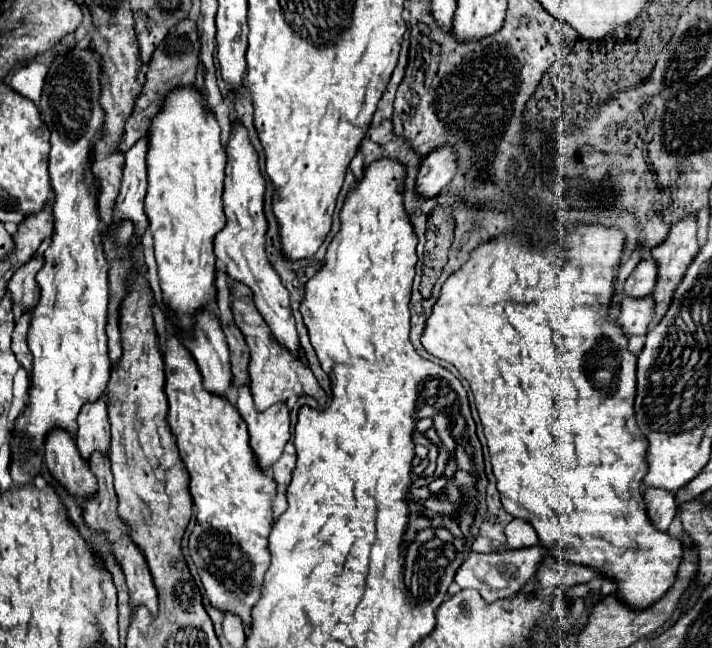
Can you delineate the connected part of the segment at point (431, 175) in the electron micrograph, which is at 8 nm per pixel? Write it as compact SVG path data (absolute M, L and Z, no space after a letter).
M446 146L426 156L416 176L416 194L420 198L436 198L454 178L454 152Z

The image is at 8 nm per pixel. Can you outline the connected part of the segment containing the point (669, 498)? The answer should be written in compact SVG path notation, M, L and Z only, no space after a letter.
M646 488L644 500L648 506L648 516L660 530L668 530L672 518L678 512L678 502L674 498L674 492L658 490L658 488Z

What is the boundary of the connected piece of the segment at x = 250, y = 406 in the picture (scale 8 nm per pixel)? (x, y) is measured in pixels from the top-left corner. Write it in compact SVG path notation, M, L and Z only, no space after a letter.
M238 388L236 408L244 422L248 424L250 448L260 470L268 470L284 452L290 438L290 418L286 404L272 406L266 412L254 410L254 400L250 398L250 388Z

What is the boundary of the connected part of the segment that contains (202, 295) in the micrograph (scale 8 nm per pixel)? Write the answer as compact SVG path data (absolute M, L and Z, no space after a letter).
M180 86L166 94L166 100L150 122L148 136L148 192L144 212L154 236L160 288L164 294L162 304L166 312L174 312L180 332L190 336L194 314L206 308L210 296L216 294L216 256L212 242L226 222L222 214L226 152L220 144L220 126L214 110L206 106L196 86Z

